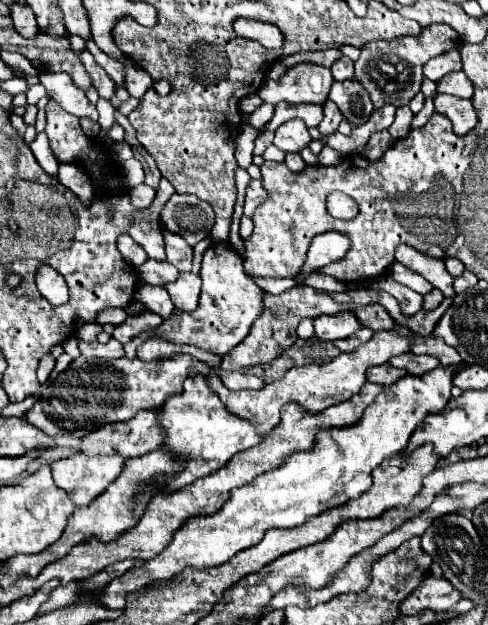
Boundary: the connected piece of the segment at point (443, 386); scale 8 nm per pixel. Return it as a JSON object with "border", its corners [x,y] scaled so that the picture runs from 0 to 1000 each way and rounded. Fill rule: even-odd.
{"border":[[[953,581],[932,587],[908,587],[871,600],[830,600],[822,610],[793,616],[773,642],[748,654],[736,680],[711,680],[707,686],[670,686],[650,699],[650,712],[625,725],[600,725],[584,738],[551,754],[527,760],[514,773],[486,779],[469,789],[469,802],[453,818],[428,827],[387,830],[359,856],[350,872],[318,894],[297,898],[285,910],[232,926],[203,952],[211,968],[223,974],[252,974],[260,949],[273,949],[314,930],[342,930],[371,917],[379,907],[420,910],[469,898],[482,885],[510,878],[535,866],[551,846],[600,846],[621,840],[633,827],[645,827],[670,814],[707,808],[732,798],[760,776],[760,754],[781,744],[785,734],[818,725],[838,709],[846,686],[887,661],[912,654],[924,638],[928,603]]]}

